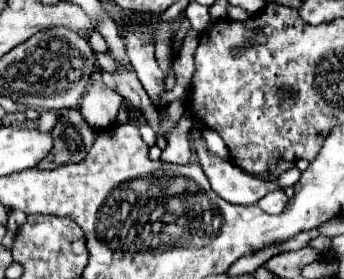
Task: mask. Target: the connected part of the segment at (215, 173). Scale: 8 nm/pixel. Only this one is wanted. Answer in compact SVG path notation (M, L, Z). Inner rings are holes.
M198 145L196 147L196 153L198 153L198 159L200 159L200 165L204 169L204 175L208 177L210 185L212 185L212 191L222 197L224 201L228 203L234 203L234 205L254 205L258 203L266 193L270 191L276 191L276 189L286 189L290 185L294 185L298 179L300 179L301 171L298 171L296 167L292 167L290 171L284 171L280 173L278 177L272 177L272 179L264 179L264 177L252 177L252 175L246 175L240 167L236 167L234 163L230 161L224 161L216 155L212 155L206 145Z

